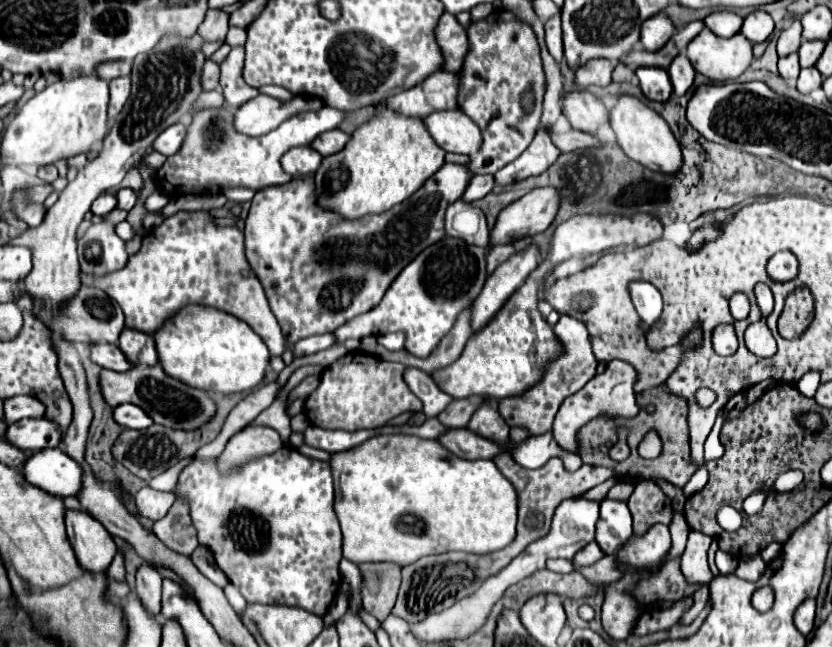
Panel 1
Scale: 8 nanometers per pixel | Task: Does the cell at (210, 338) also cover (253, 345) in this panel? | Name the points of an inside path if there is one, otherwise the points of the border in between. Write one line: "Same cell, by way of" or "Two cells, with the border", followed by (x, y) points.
Same cell, by way of (230, 355)

